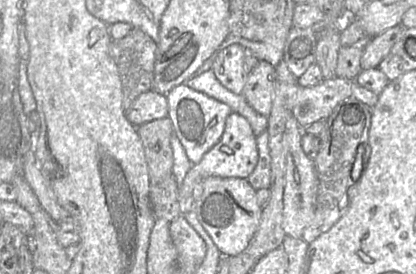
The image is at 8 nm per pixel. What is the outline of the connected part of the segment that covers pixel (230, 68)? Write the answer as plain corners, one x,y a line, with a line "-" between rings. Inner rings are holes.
231,44
219,51
212,64
216,78
228,90
241,94
248,78
244,64
244,47

